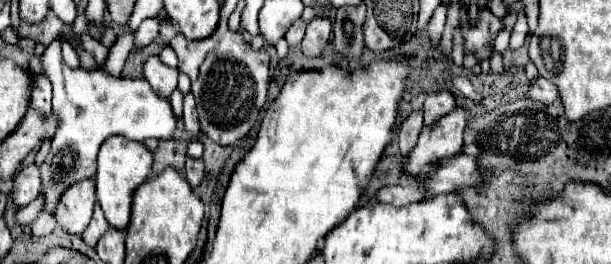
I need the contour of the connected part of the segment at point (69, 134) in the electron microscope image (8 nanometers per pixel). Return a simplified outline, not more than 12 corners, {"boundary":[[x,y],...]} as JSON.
{"boundary":[[40,56],[58,122],[40,166],[46,210],[92,178],[114,134],[170,140],[180,118],[144,78]]}

